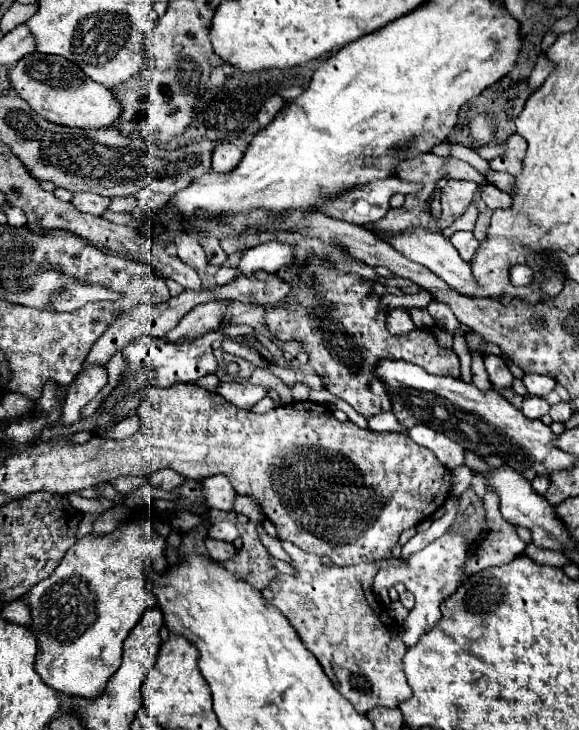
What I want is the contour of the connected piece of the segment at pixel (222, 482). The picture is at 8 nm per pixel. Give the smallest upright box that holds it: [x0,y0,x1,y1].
[202,476,236,512]

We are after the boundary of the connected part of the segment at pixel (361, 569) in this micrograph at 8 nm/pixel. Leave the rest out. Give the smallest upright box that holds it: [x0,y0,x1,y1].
[262,542,412,712]

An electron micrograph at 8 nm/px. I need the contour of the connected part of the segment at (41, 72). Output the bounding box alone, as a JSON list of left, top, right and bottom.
[8,52,120,128]

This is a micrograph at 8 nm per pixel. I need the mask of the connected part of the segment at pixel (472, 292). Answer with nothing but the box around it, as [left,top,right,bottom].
[388,230,476,296]

